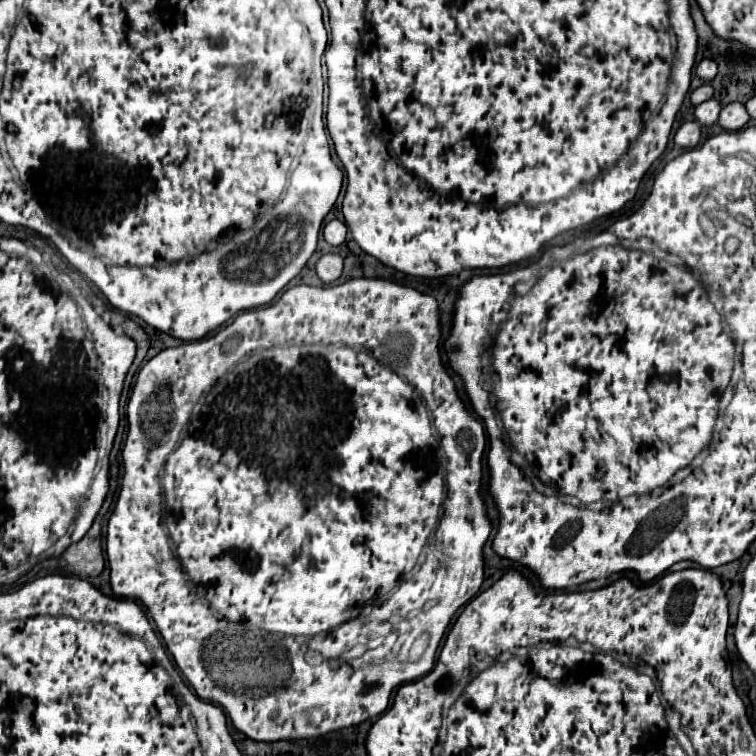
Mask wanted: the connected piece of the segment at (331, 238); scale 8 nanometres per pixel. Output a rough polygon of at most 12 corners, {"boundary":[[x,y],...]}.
{"boundary":[[338,219],[328,221],[324,239],[334,247],[344,243],[348,227]]}

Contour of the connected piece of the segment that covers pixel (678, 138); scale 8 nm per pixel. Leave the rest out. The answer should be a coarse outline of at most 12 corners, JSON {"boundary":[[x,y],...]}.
{"boundary":[[696,121],[684,123],[674,143],[694,149],[700,143],[702,131]]}

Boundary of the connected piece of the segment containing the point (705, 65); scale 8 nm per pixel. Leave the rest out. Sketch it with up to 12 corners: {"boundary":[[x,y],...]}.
{"boundary":[[702,59],[696,67],[696,75],[706,81],[716,77],[716,63]]}

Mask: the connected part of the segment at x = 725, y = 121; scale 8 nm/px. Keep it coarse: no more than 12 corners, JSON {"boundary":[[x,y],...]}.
{"boundary":[[738,101],[720,111],[720,127],[738,131],[748,121],[746,107]]}

